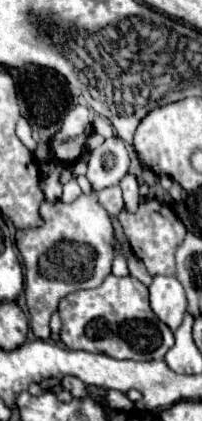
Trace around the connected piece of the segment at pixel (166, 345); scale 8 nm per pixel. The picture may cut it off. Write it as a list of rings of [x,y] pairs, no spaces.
[[[109,275],[101,287],[69,293],[59,303],[59,317],[63,321],[61,341],[69,349],[103,353],[113,359],[153,361],[163,359],[173,347],[171,329],[151,311],[147,287],[133,277]]]

